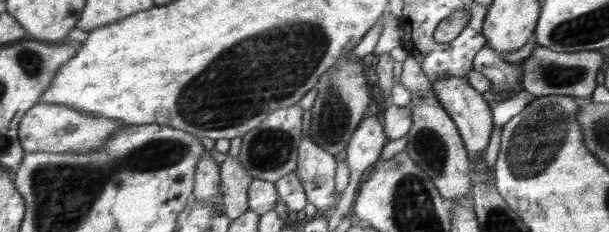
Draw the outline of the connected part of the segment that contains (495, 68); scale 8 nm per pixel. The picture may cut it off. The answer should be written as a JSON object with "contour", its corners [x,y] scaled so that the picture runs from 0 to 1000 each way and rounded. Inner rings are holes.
{"contour":[[[798,194],[782,228],[775,297],[793,319],[806,353],[805,392],[811,397],[814,431],[834,431],[859,384],[856,284],[828,267],[821,233],[805,198]]]}

